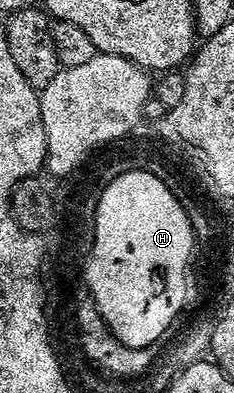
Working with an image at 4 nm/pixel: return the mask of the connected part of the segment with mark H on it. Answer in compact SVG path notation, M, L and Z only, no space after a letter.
M134 170L131 172L124 172L124 171L118 171L117 176L114 180L108 181L104 185L104 188L101 191L101 197L99 198L98 202L98 208L97 213L94 216L94 240L93 240L93 248L92 253L88 257L87 265L85 268L85 280L84 283L87 285L87 289L89 292L89 295L92 297L93 302L95 306L98 308L98 314L101 316L103 322L106 324L106 326L109 328L109 332L114 336L115 339L117 339L119 342L125 344L127 347L133 347L133 348L139 348L139 347L146 347L148 344L156 344L158 341L161 340L160 336L164 334L165 331L168 330L169 327L172 326L173 323L178 319L177 315L175 314L175 309L177 308L177 303L179 303L179 298L183 295L180 288L181 286L181 280L183 276L187 275L189 272L189 264L191 268L191 261L194 259L195 256L195 249L194 249L194 227L191 223L191 221L188 218L188 215L185 213L185 210L183 206L180 205L180 202L176 200L175 194L171 192L165 185L165 182L160 181L159 178L155 176L153 173L146 172L144 170Z

